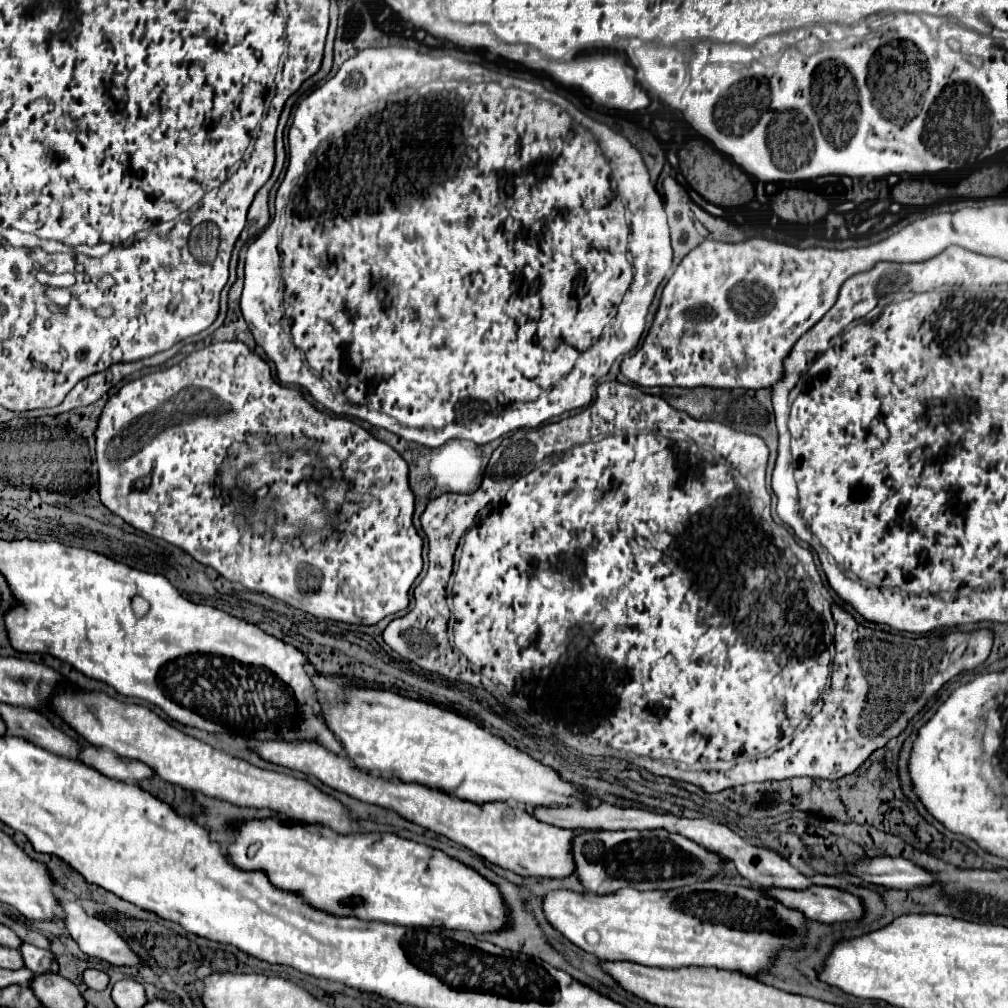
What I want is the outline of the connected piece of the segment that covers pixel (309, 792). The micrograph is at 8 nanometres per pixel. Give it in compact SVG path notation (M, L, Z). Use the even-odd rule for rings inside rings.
M70 692L56 696L56 710L60 716L90 744L108 748L124 758L136 758L146 762L156 774L172 784L178 784L186 790L200 792L210 798L220 798L236 806L246 808L268 808L276 812L282 820L292 822L314 822L332 828L338 834L350 834L356 822L356 816L338 800L324 794L314 784L294 778L290 774L262 770L252 766L242 758L228 756L212 746L182 734L158 714L140 704L120 704L118 700L98 694L98 692Z

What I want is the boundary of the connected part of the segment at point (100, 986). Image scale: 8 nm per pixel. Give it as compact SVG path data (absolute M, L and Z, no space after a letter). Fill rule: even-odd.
M88 968L84 972L84 984L92 990L104 990L108 986L108 974L96 968Z

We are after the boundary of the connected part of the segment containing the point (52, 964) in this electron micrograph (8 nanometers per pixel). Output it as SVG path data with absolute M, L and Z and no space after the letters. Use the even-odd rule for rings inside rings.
M22 944L20 954L24 958L24 966L30 968L34 974L46 974L46 972L58 972L58 964L50 950L36 948L32 944Z

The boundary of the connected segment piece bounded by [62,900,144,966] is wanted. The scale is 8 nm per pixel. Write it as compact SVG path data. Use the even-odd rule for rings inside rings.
M62 902L66 912L66 926L80 950L88 956L106 960L112 966L144 966L144 960L128 946L128 942L104 924L100 918L90 918L76 902Z

